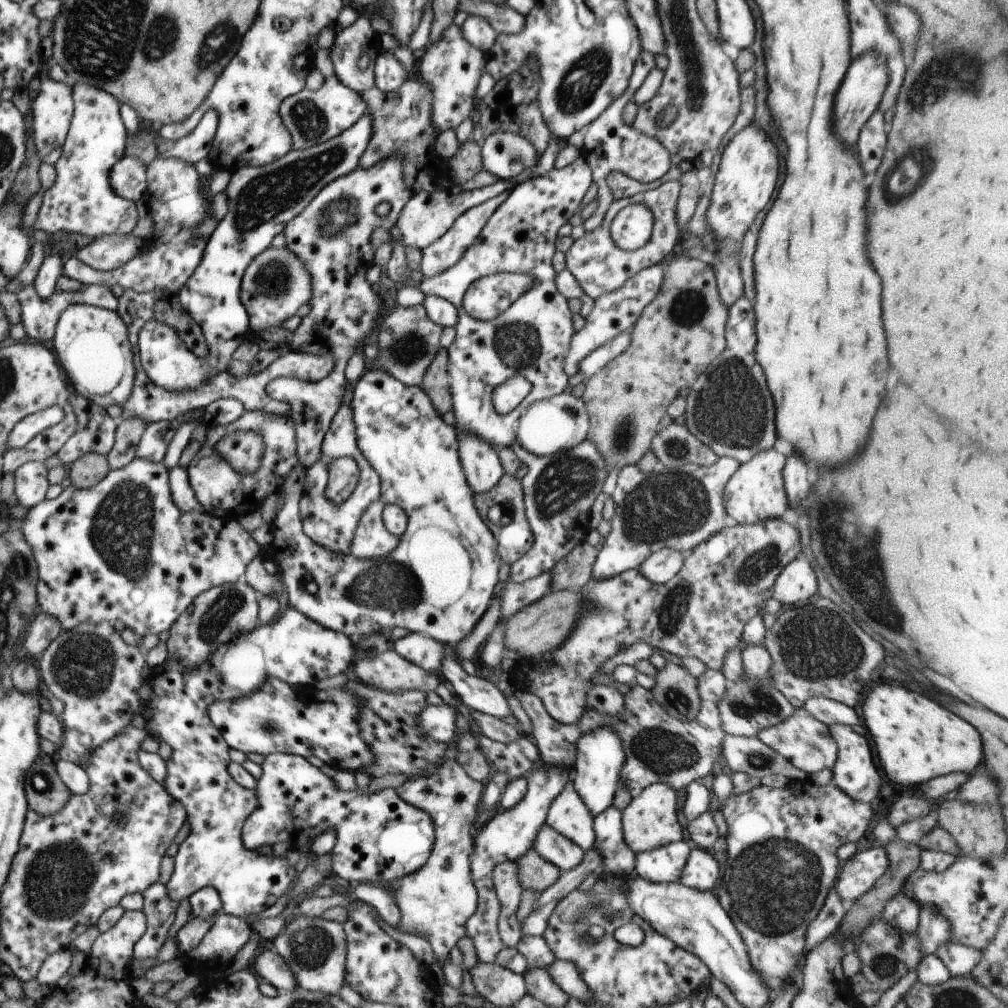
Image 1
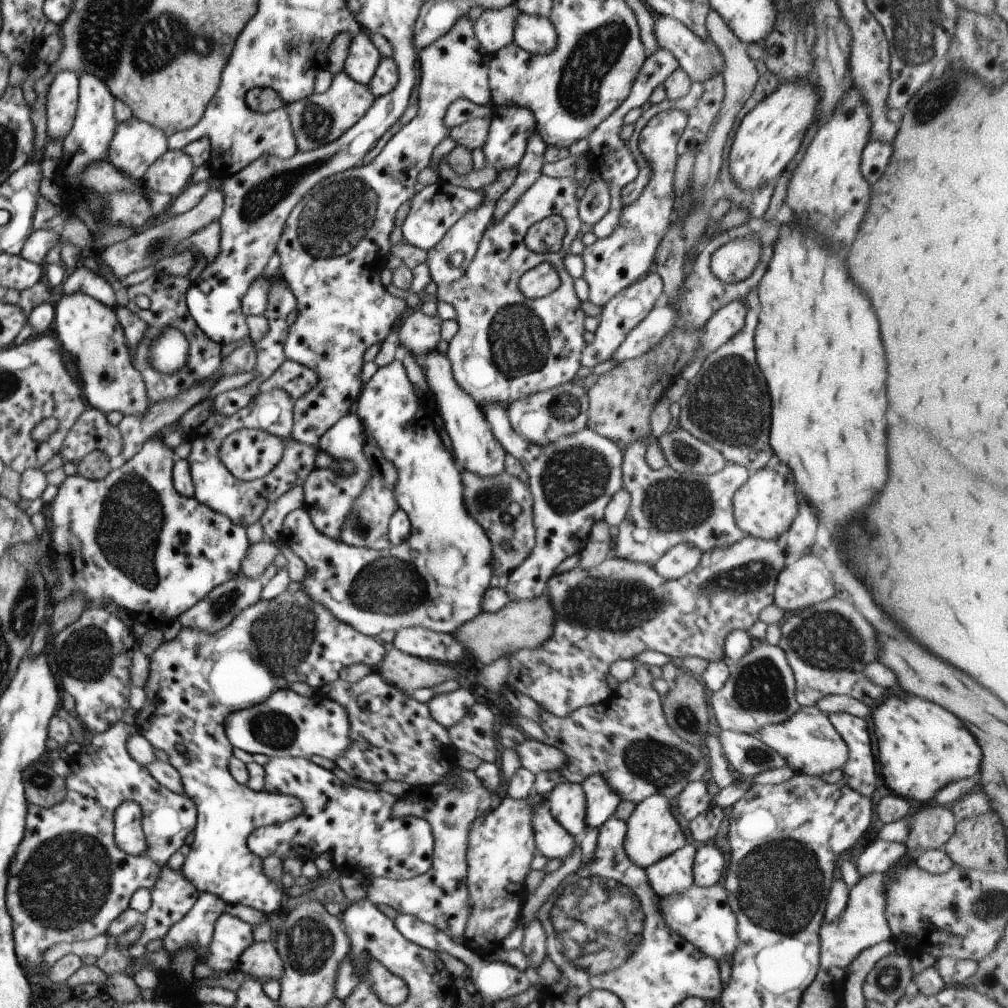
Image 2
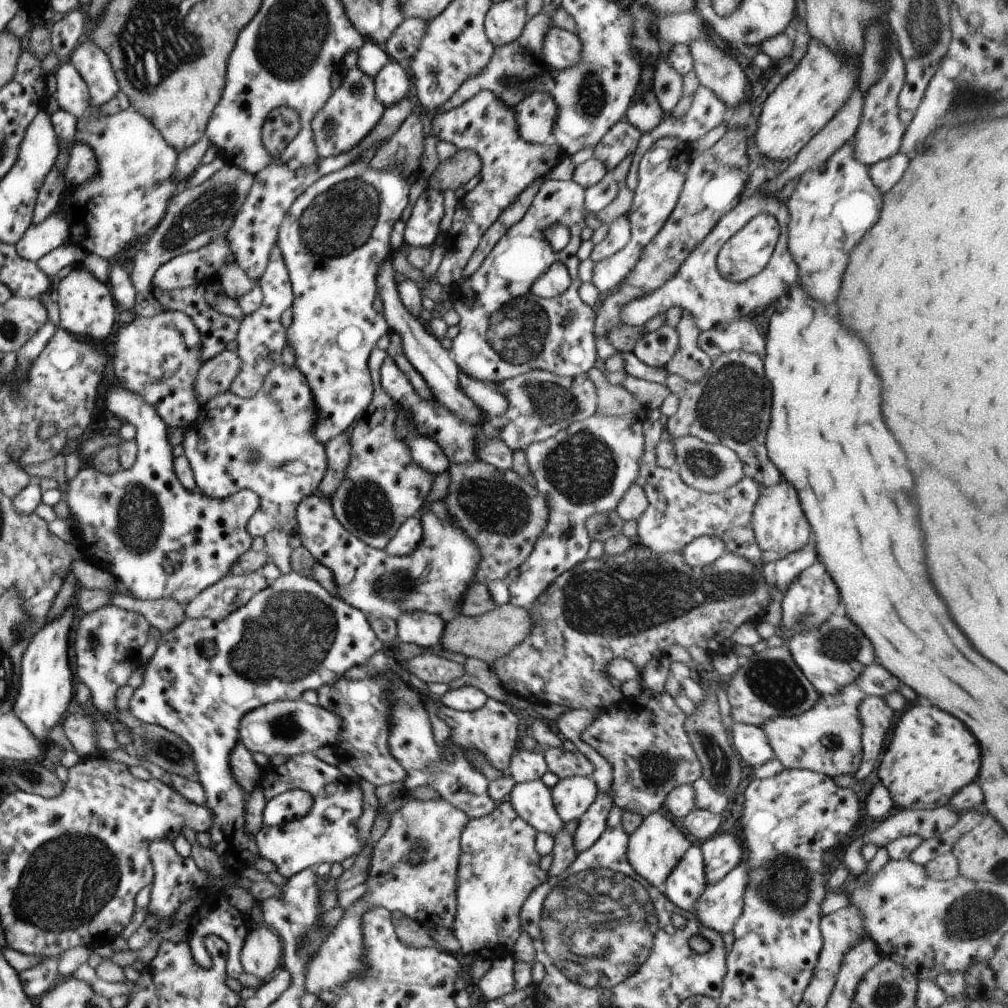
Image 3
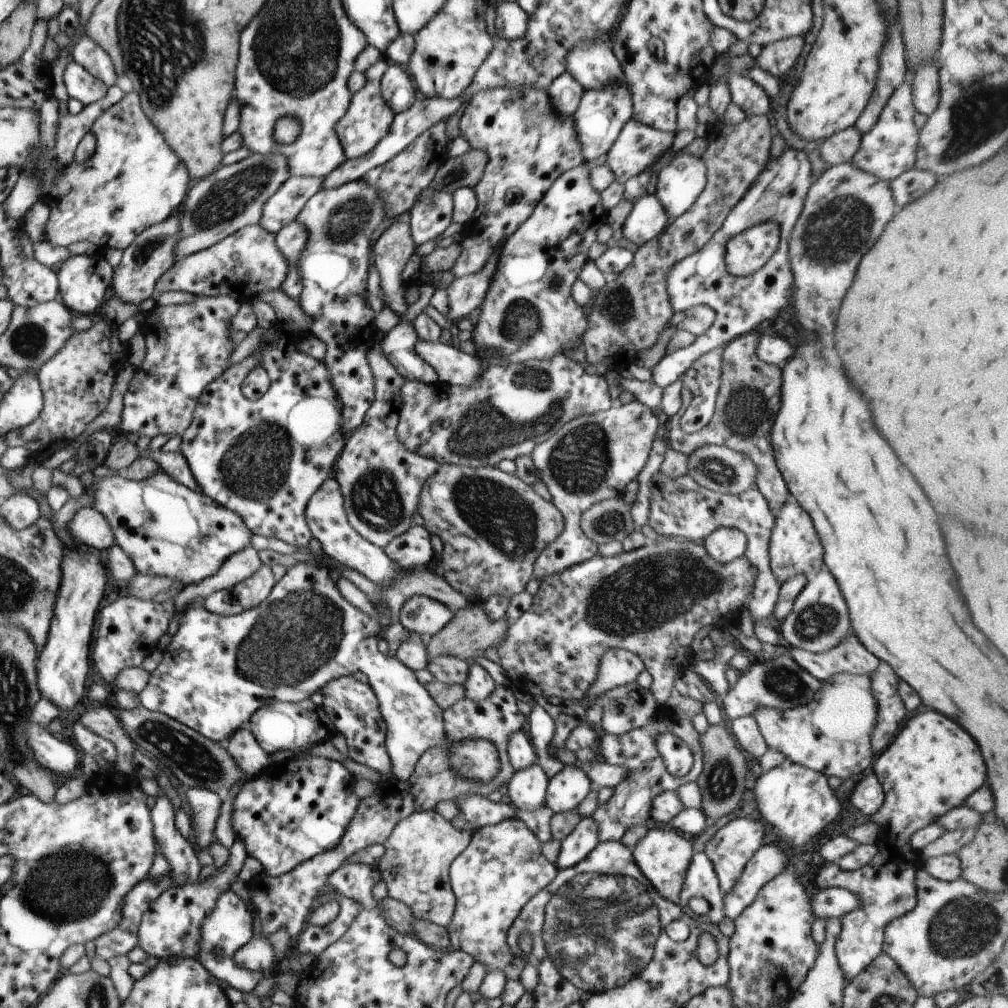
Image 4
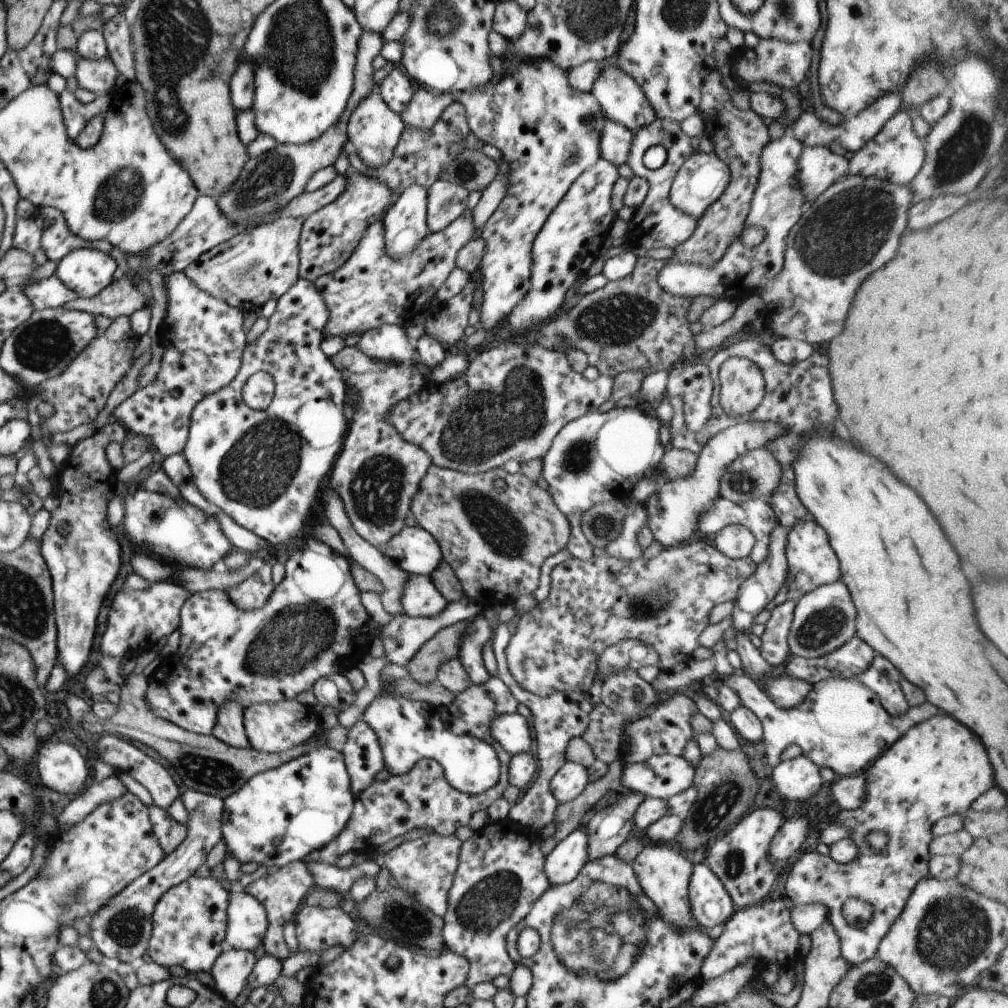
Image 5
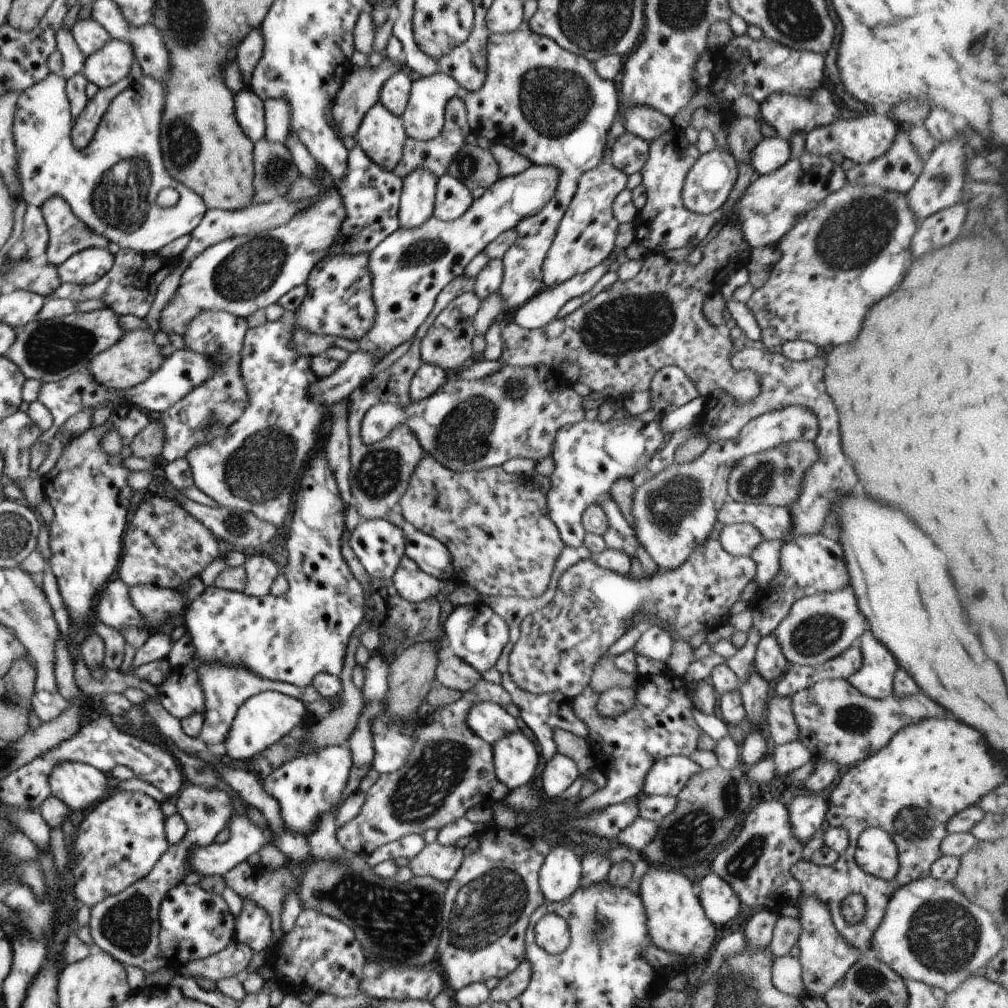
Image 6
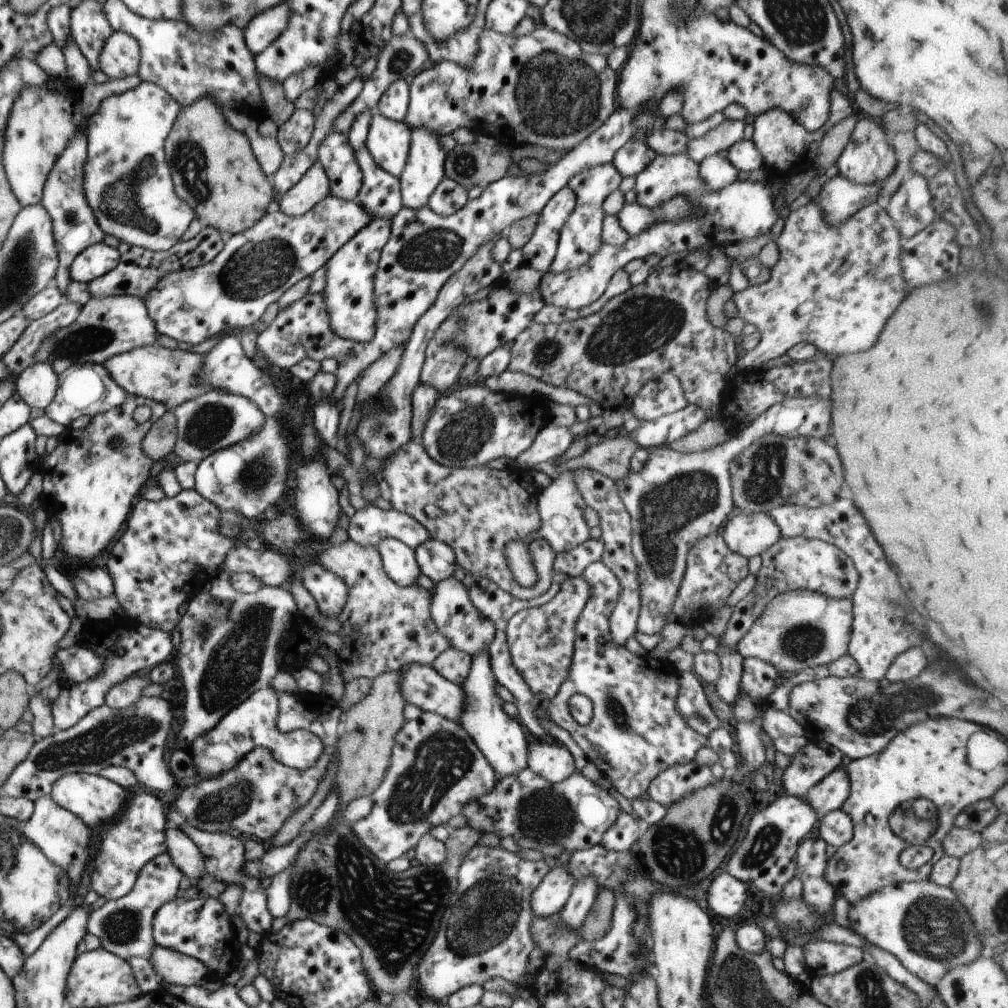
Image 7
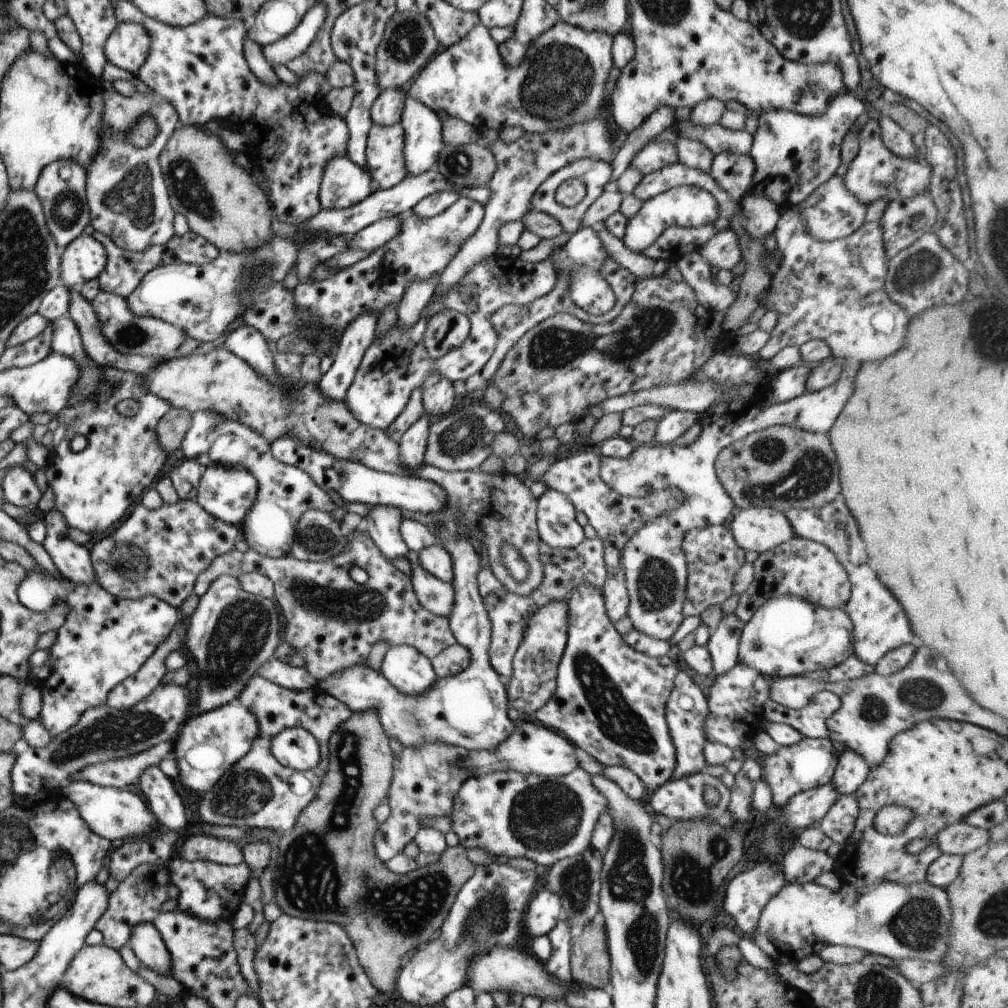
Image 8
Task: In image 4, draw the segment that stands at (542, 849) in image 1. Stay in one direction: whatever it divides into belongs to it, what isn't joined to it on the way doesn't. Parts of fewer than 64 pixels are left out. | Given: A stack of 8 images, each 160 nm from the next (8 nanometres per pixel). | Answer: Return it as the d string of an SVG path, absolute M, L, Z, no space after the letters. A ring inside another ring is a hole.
M537 760L533 766L514 771L507 784L505 802L513 809L521 811L539 810L545 804L547 778L537 766Z

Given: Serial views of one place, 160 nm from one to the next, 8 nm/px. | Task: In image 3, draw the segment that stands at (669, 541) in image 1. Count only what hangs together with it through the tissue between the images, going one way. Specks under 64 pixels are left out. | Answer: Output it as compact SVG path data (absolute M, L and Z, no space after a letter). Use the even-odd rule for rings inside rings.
M648 408L642 418L642 433L644 436L644 453L642 454L638 475L634 480L645 493L647 508L645 512L636 520L637 536L635 543L639 543L646 548L650 554L677 554L689 541L700 536L718 536L724 543L727 543L731 551L741 548L741 544L753 544L756 542L753 529L750 527L750 517L756 500L758 499L759 486L750 478L743 477L732 487L718 493L704 493L686 485L680 476L677 476L677 469L666 469L655 463L655 447L661 438L665 436L664 425L661 424L661 414L658 409Z

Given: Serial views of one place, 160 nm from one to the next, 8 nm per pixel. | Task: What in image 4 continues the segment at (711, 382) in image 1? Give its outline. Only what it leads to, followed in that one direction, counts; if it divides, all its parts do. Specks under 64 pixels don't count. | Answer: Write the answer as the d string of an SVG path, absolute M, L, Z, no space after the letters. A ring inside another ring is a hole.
M750 331L729 341L721 348L718 392L709 423L700 432L683 433L680 430L681 412L677 412L677 416L667 418L665 422L665 442L673 451L685 457L706 445L722 445L728 450L747 457L757 470L754 486L765 498L769 511L775 516L789 496L774 464L771 442L769 442L773 416L777 414L777 408L779 408L781 370L775 365L769 365L757 359L755 348L758 336L755 331Z

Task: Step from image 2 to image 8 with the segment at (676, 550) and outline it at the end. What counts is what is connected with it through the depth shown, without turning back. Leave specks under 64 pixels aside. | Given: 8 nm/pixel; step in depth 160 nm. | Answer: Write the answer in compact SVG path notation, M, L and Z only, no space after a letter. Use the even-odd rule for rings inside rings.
M769 507L739 510L729 520L729 528L737 546L758 554L778 547L794 534L787 517Z

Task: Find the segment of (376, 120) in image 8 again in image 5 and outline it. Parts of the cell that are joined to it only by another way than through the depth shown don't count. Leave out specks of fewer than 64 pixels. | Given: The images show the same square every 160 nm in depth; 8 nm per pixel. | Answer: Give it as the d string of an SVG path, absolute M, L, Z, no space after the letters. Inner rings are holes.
M397 65L381 80L376 92L380 94L381 99L387 104L389 110L399 116L407 108L413 94L407 76Z

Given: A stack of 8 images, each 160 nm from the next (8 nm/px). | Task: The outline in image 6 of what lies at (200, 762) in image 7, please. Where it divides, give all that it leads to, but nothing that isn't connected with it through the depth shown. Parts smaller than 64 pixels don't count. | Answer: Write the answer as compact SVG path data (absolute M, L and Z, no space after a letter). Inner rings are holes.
M265 691L251 696L237 708L237 714L231 722L229 736L223 740L225 756L231 760L249 759L257 756L271 744L277 744L283 740L293 728L299 728L309 720L309 713L300 700L286 696L285 694Z

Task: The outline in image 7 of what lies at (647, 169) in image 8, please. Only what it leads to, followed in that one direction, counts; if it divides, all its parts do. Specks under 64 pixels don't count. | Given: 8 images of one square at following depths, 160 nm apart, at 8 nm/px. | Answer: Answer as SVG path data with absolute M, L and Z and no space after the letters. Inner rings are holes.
M630 140L615 152L612 164L621 176L635 177L645 170L655 156L656 153L645 142Z

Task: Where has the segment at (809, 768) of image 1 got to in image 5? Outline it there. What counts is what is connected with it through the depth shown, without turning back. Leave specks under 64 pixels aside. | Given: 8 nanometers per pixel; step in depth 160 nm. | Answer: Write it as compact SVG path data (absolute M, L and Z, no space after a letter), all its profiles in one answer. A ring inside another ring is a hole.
M731 674L723 681L737 694L739 702L761 724L763 754L769 767L779 762L781 752L787 746L797 746L815 767L828 768L836 777L849 777L864 771L899 736L913 724L937 714L937 708L923 702L909 708L903 716L889 716L877 703L877 696L855 678L833 676L814 683L805 699L793 708L777 708L766 694L747 676Z

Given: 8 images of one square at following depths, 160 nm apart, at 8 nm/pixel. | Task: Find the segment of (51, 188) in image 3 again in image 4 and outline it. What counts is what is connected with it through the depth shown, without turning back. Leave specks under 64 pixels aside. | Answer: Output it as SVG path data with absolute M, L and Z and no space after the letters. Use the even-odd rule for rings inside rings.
M112 85L107 88L105 96L85 105L77 114L65 112L58 116L53 154L60 165L70 164L77 144L87 132L90 132L94 121L123 96L124 93L117 86Z

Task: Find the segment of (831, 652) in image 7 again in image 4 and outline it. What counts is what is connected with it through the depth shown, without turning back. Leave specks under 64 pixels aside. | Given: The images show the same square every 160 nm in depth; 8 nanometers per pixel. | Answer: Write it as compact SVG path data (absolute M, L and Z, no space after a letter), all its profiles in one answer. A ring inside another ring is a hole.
M823 570L815 576L806 577L805 587L797 594L789 615L782 621L779 636L785 647L809 653L821 653L834 648L849 630L847 608L833 576Z

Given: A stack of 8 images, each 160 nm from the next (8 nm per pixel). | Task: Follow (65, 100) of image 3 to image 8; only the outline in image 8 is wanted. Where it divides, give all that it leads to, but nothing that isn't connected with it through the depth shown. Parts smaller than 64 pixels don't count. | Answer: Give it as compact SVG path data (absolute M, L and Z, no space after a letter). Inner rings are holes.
M117 23L104 44L107 63L135 75L145 62L150 47L150 36L139 23Z

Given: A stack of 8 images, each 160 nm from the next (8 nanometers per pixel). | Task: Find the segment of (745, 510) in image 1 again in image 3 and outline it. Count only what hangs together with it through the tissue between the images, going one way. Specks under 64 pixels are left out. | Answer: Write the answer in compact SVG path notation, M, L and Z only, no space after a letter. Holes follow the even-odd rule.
M781 478L776 485L759 488L758 499L750 517L750 527L753 529L757 546L763 554L762 560L765 563L781 560L788 554L797 552L809 540L809 524L803 516L797 494Z

